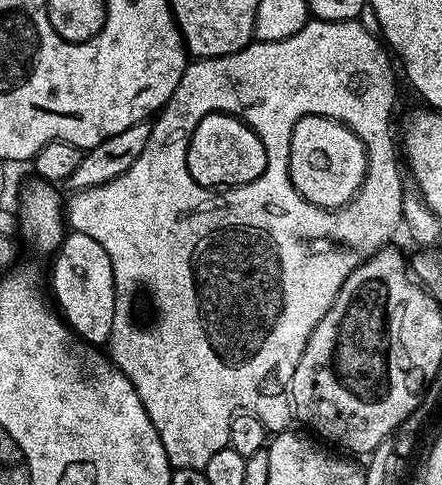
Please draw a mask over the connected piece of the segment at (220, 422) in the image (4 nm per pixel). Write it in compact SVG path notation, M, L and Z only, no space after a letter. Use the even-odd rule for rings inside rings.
M311 21L307 23L306 27L296 33L292 37L288 37L284 41L272 41L271 43L260 43L257 41L251 42L249 47L245 47L243 51L237 51L232 55L225 55L220 59L199 59L195 58L193 61L187 62L186 71L180 77L180 85L176 85L176 89L172 93L172 97L167 101L165 107L161 111L157 112L156 118L153 120L152 126L150 128L150 136L148 141L144 145L144 149L140 153L140 157L136 157L136 161L132 166L127 169L120 177L116 177L112 181L100 185L99 187L93 187L87 191L74 191L71 194L71 199L68 199L68 202L64 207L64 215L68 220L69 226L70 223L75 232L80 234L87 234L88 237L92 237L94 241L102 243L105 253L108 253L108 257L111 259L111 267L114 270L114 309L115 315L114 320L112 321L111 333L108 342L108 349L110 349L110 355L114 358L113 366L117 370L121 371L122 374L127 375L132 381L132 385L136 389L136 393L140 397L140 401L144 405L144 409L148 414L150 414L150 420L152 425L156 429L156 433L160 437L160 441L164 445L164 453L168 453L168 461L170 462L171 468L180 468L180 467L194 467L194 468L203 468L206 466L206 462L214 453L218 450L224 450L228 447L230 441L230 419L233 415L238 414L239 411L247 411L255 415L263 425L265 425L267 432L281 433L291 426L290 419L292 423L292 404L290 402L290 382L292 381L292 373L296 373L296 365L300 365L300 357L304 353L304 349L308 345L308 341L312 337L312 333L316 329L316 325L320 325L320 321L328 313L328 309L336 301L336 297L340 293L340 289L344 285L346 278L357 269L365 259L371 259L374 254L378 251L389 248L390 243L394 239L394 234L397 233L399 229L403 226L402 220L402 203L404 198L404 190L402 191L402 175L404 179L404 171L400 166L400 157L394 153L394 147L396 151L396 139L390 136L390 114L394 111L394 67L390 64L391 56L388 54L387 48L384 46L383 40L379 38L373 30L365 31L361 27L361 22L358 21L347 21L345 23L323 23L321 21ZM213 111L223 111L228 118L234 119L237 125L244 125L244 129L252 129L256 127L260 131L260 137L264 137L266 145L270 147L268 153L266 153L266 175L260 179L260 181L250 181L246 187L242 189L208 189L204 185L199 185L199 183L192 182L192 173L190 172L190 166L188 165L188 137L190 133L197 133L200 129L201 121L205 115L210 115ZM305 115L322 115L324 118L334 119L338 123L346 124L350 128L352 133L356 135L366 147L367 153L367 173L366 179L362 183L362 187L359 189L357 195L349 202L346 206L339 207L337 210L326 210L324 208L317 207L314 204L310 204L308 201L302 199L300 193L297 192L297 189L293 187L293 183L290 180L289 173L289 153L290 153L290 135L293 133L293 124L298 122L299 119ZM143 287L148 294L154 298L154 307L158 310L158 324L155 327L150 327L145 331L142 327L137 327L136 324L130 320L130 302L134 299L134 294Z

